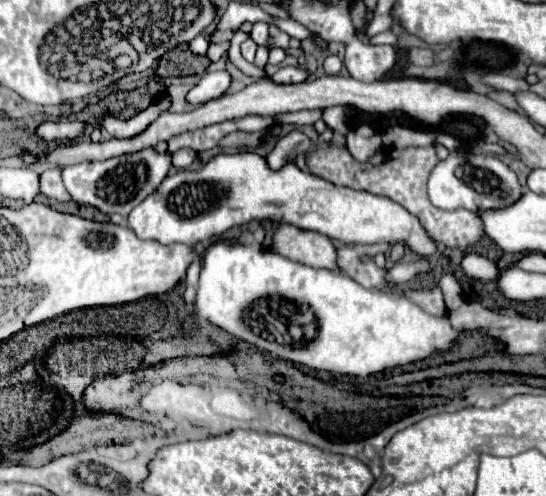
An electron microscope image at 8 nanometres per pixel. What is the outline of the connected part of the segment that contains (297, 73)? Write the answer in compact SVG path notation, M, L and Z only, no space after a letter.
M283 67L271 79L275 83L303 83L309 79L309 71L305 67Z

